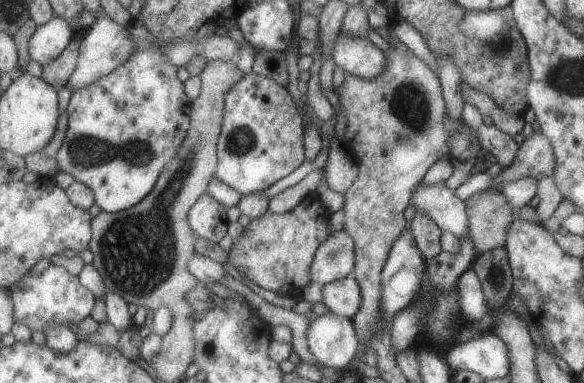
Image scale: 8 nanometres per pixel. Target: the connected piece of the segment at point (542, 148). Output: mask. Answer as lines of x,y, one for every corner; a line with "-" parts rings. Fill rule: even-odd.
533,131
521,144
518,144
513,161
507,167
501,167
497,176
491,177
491,183
495,183
495,187
491,185
487,191
497,192
497,189
500,189
503,192
506,184
522,177
532,177
537,180
551,177
555,171
554,167
555,157
549,140
541,131

